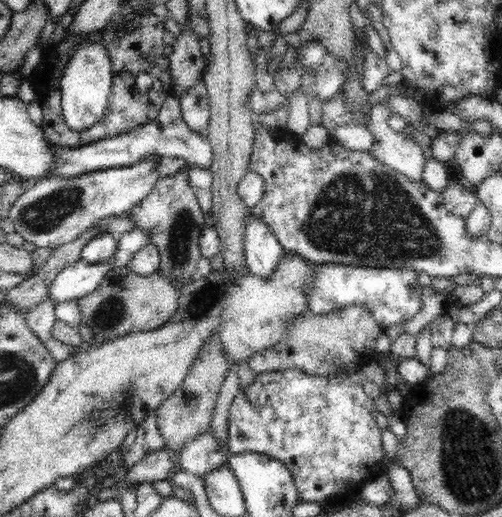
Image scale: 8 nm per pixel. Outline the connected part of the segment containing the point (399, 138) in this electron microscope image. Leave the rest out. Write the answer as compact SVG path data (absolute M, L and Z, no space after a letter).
M385 100L371 108L367 128L375 142L368 152L378 163L395 169L413 181L421 181L427 157L424 157L421 146L412 138L388 126L391 115Z

